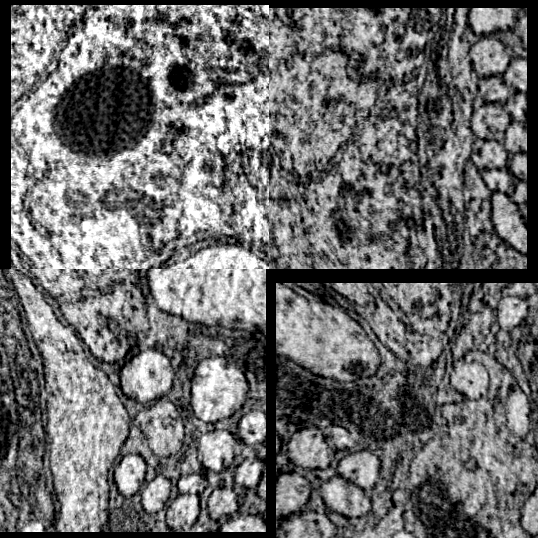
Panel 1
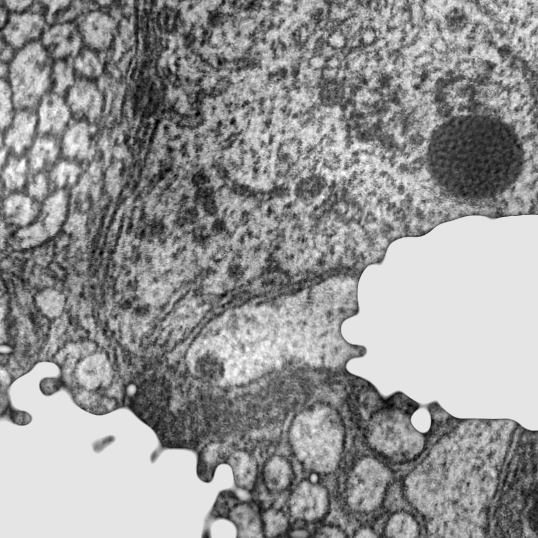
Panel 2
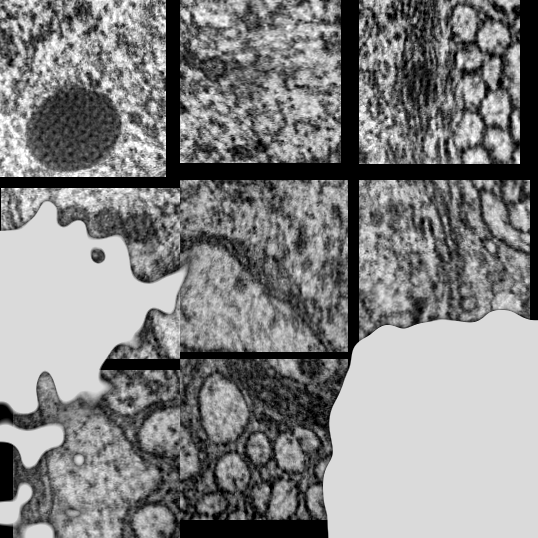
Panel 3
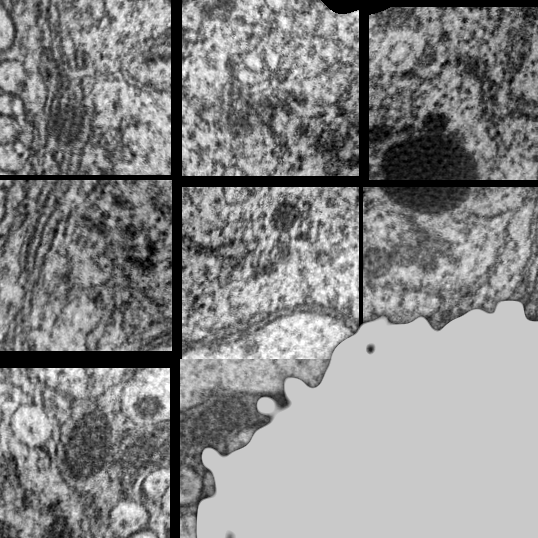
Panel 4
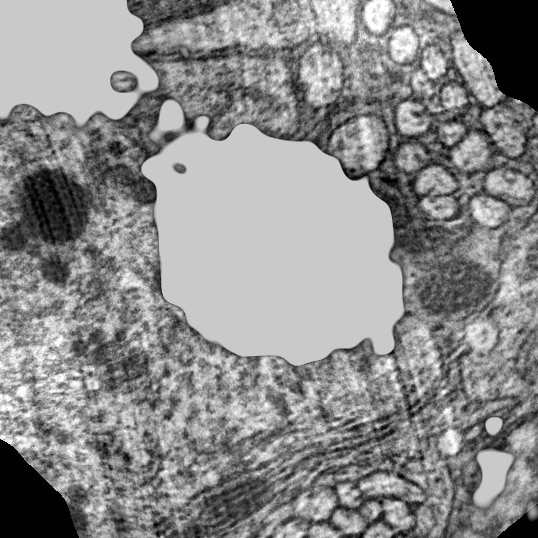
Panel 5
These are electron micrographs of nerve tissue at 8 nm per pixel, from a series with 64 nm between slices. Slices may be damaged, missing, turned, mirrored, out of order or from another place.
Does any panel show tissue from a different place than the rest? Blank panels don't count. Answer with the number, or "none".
none

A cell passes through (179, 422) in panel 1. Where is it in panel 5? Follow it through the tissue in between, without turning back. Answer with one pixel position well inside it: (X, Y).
(377, 76)

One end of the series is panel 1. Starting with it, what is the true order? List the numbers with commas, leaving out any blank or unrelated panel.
1, 2, 3, 4, 5

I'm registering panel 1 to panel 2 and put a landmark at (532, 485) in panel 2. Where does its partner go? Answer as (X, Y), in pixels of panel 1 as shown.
(12, 413)

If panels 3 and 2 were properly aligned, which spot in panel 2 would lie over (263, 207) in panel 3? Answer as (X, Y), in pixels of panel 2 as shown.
(295, 236)

